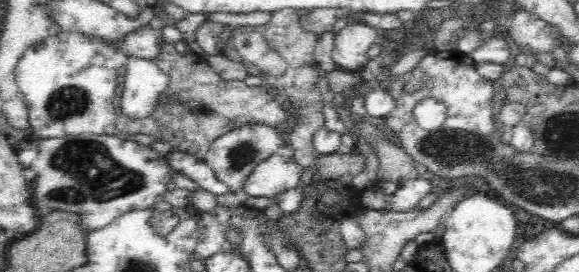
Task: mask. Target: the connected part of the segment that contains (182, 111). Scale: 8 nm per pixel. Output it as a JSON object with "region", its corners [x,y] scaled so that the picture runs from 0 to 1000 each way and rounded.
{"region":[[[275,162],[275,195],[259,217],[288,276],[283,353],[268,368],[264,408],[249,434],[230,438],[211,415],[209,360],[214,327],[218,243],[207,243],[204,316],[197,360],[200,471],[218,493],[252,493],[294,537],[295,555],[323,559],[339,588],[351,588],[373,507],[411,471],[416,456],[449,449],[485,478],[497,478],[503,412],[453,316],[427,316],[418,294],[394,298],[380,287],[358,224],[335,191],[311,195],[301,162]]]}

